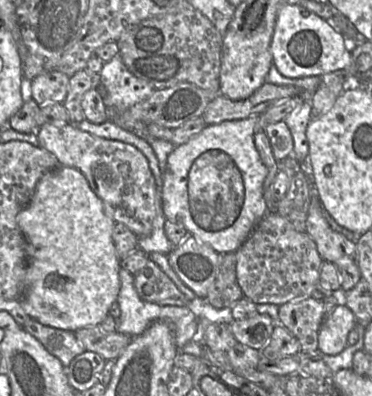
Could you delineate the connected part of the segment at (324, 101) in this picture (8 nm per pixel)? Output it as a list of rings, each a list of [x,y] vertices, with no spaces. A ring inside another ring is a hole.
[[[344,69],[321,76],[321,83],[312,95],[310,121],[318,120],[332,108],[344,91],[343,82],[348,77]]]

